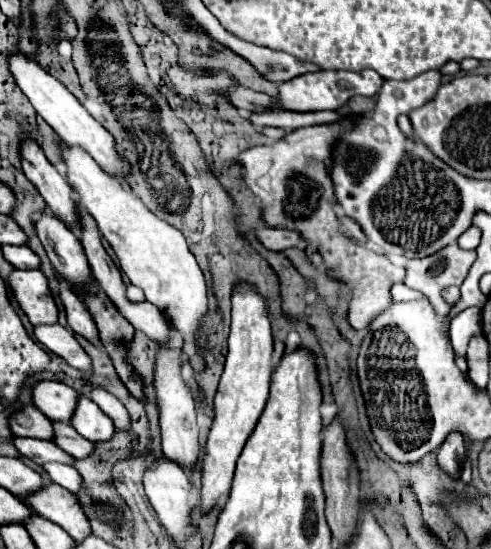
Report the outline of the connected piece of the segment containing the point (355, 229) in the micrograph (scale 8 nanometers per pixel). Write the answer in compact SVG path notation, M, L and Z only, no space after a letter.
M339 215L339 221L341 221L341 229L347 231L355 241L359 241L359 243L365 243L367 241L365 239L365 233L361 231L361 225L355 219L351 219L347 215Z

